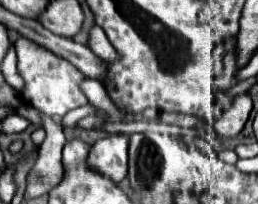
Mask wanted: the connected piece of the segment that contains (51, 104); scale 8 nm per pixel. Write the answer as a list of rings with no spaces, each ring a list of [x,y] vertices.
[[[20,37],[16,41],[16,53],[18,53],[18,73],[22,75],[22,79],[26,81],[26,87],[22,91],[22,99],[36,107],[38,111],[46,113],[46,115],[60,115],[64,117],[68,111],[82,107],[84,103],[88,103],[86,95],[80,91],[80,81],[84,79],[84,75],[66,59],[50,53],[48,49],[36,45],[30,39]]]

